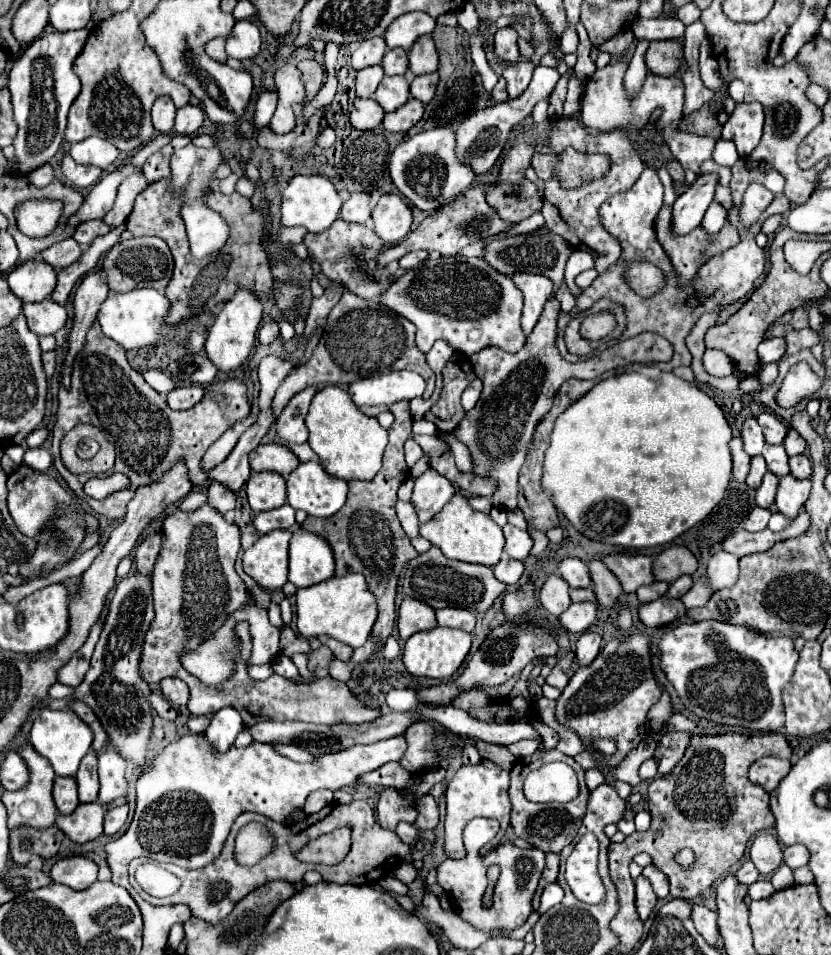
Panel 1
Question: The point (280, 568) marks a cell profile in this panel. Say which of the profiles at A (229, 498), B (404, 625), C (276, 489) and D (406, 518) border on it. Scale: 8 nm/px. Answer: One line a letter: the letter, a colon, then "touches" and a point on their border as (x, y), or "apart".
A: apart
B: apart
C: apart
D: apart

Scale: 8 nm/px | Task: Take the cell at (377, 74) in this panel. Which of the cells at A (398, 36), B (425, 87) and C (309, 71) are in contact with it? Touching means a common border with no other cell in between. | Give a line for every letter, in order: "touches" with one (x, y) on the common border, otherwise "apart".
A: apart
B: apart
C: apart

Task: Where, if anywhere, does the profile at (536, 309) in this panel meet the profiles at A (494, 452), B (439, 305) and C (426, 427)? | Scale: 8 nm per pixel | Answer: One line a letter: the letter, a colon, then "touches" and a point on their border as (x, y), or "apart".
A: touches (540, 316)
B: touches (522, 306)
C: apart

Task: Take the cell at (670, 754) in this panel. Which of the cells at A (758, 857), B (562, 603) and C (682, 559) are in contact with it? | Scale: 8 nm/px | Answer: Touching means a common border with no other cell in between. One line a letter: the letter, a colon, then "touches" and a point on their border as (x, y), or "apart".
A: apart
B: apart
C: apart

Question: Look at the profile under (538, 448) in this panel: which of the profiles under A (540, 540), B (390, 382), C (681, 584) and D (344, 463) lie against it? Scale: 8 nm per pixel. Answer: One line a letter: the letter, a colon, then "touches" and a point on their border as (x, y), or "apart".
A: touches (537, 529)
B: apart
C: apart
D: apart

